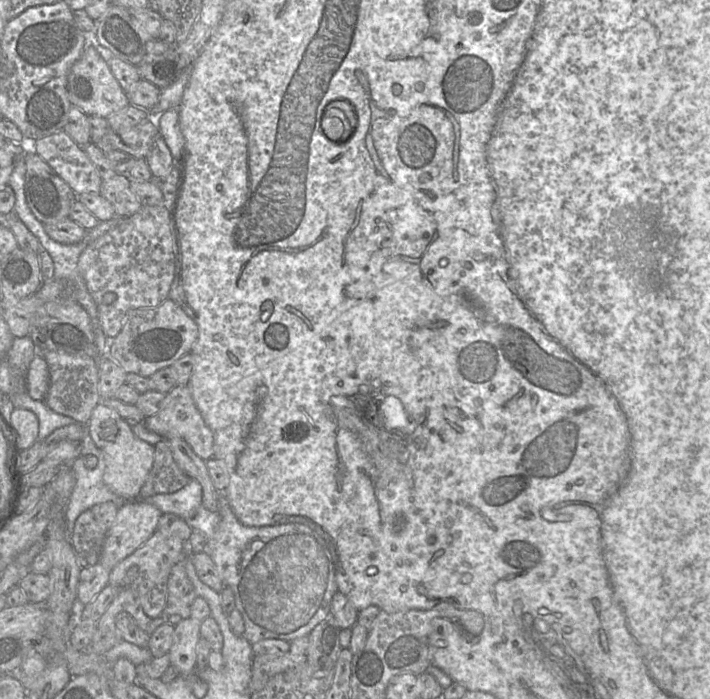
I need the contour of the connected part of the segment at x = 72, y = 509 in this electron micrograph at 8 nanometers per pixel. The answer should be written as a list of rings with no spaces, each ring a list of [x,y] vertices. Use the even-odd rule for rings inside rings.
[[[87,425],[83,426],[81,454],[94,455],[98,459],[98,464],[93,469],[88,468],[83,457],[80,456],[71,465],[76,476],[76,483],[65,505],[65,518],[70,535],[75,520],[83,511],[103,502],[111,501],[119,507],[128,501],[105,486],[103,482],[105,457],[92,440]]]

